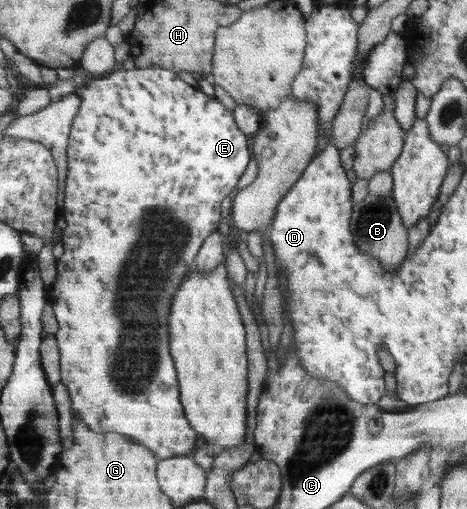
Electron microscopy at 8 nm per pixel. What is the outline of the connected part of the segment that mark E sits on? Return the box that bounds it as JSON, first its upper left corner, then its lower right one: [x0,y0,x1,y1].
[49,67,254,460]

